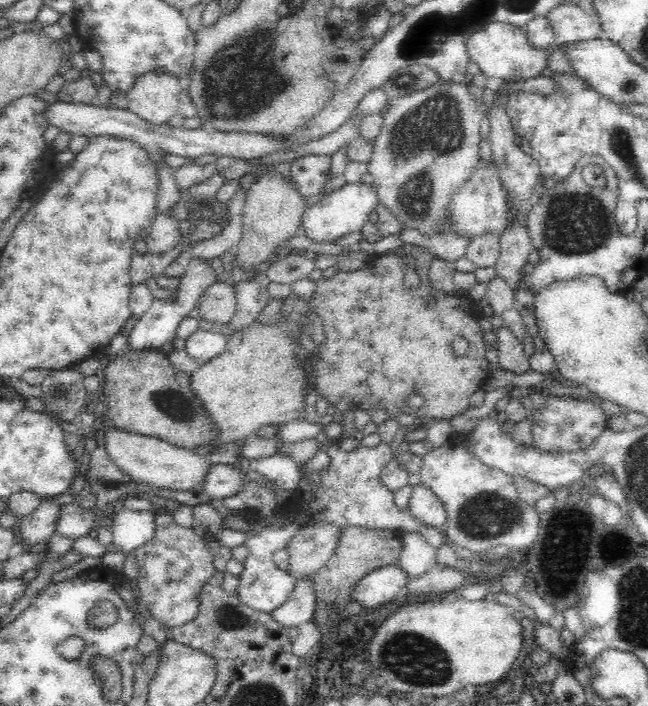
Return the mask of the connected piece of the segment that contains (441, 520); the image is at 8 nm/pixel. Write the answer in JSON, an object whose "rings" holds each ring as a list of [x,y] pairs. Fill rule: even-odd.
{"rings":[[[419,484],[411,486],[411,497],[406,510],[422,525],[441,530],[446,522],[444,503],[430,488]]]}

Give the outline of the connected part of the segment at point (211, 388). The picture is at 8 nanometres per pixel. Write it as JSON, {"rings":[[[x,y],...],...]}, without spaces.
{"rings":[[[281,317],[279,324],[262,325],[255,322],[245,328],[239,328],[229,336],[226,348],[217,357],[199,365],[190,374],[190,389],[200,400],[204,411],[212,419],[212,427],[216,429],[214,440],[208,444],[202,444],[204,448],[196,446],[193,451],[205,450],[205,453],[216,451],[225,447],[228,443],[246,439],[256,434],[262,426],[280,425],[304,416],[304,400],[306,377],[304,369],[300,367],[302,351],[294,347],[292,338],[288,337],[288,331],[298,330],[295,324],[287,324]]]}

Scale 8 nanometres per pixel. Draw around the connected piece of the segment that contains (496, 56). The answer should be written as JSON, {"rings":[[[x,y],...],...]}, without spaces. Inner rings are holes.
{"rings":[[[489,22],[464,38],[464,46],[470,61],[476,63],[486,77],[498,77],[504,81],[522,81],[537,77],[546,68],[551,49],[534,49],[526,39],[525,27]]]}

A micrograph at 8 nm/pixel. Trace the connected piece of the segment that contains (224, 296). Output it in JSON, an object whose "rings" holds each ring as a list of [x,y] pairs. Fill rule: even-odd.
{"rings":[[[217,280],[206,288],[199,298],[198,306],[200,318],[216,324],[228,324],[236,312],[235,290]]]}

